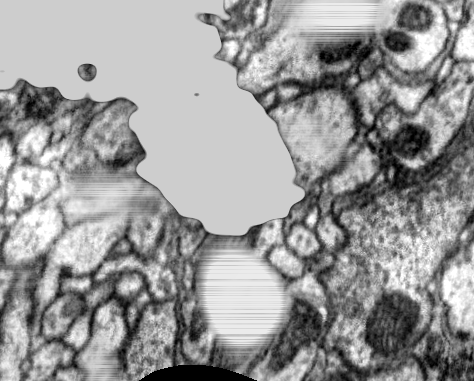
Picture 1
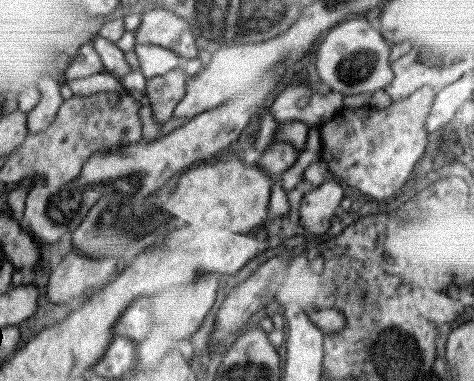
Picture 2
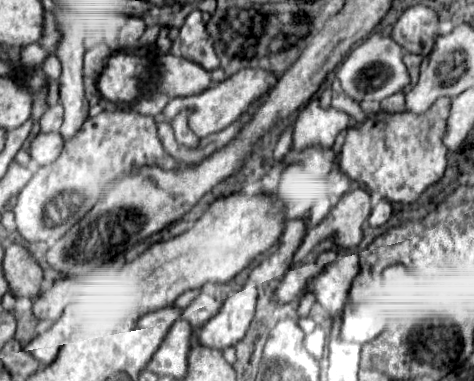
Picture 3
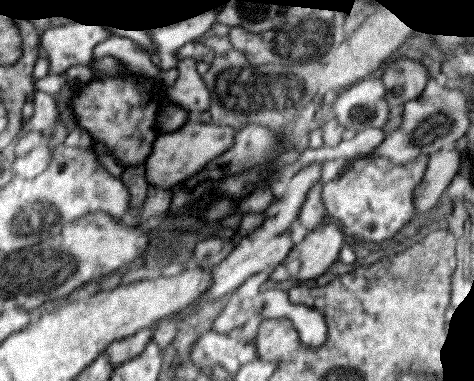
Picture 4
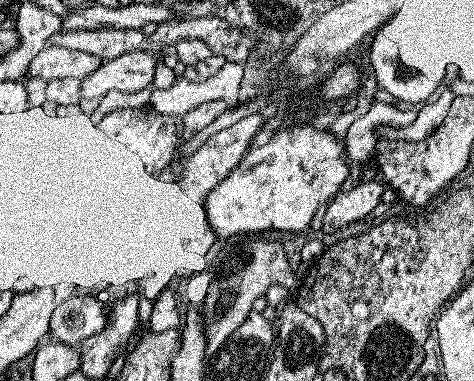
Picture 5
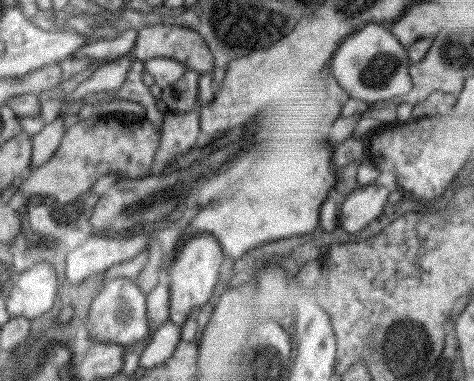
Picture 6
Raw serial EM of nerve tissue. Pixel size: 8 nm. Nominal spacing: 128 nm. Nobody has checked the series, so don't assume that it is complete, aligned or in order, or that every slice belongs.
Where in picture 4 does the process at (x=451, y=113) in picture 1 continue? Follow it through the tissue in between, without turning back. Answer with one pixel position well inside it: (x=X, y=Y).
(x=375, y=199)

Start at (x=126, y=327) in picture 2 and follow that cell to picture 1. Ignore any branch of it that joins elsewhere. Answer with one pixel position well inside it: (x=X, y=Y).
(x=60, y=315)

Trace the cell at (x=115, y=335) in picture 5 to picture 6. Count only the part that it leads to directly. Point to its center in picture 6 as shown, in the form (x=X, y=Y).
(x=157, y=300)

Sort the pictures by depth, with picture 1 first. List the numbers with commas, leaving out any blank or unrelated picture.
1, 5, 6, 2, 3, 4

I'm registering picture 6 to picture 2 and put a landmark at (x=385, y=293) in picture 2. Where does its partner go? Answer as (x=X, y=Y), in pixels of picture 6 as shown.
(x=394, y=282)

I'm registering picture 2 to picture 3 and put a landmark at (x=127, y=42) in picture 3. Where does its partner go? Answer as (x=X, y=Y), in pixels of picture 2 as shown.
(x=104, y=23)

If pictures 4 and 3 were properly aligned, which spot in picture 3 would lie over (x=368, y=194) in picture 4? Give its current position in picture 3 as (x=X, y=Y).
(x=389, y=154)

